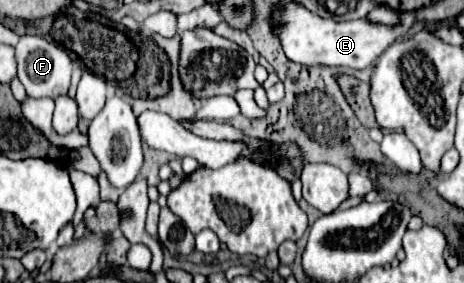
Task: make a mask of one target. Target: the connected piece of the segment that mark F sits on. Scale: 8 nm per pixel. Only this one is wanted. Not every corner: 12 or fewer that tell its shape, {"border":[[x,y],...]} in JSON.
{"border":[[38,35],[16,45],[30,97],[68,93],[72,59]]}

